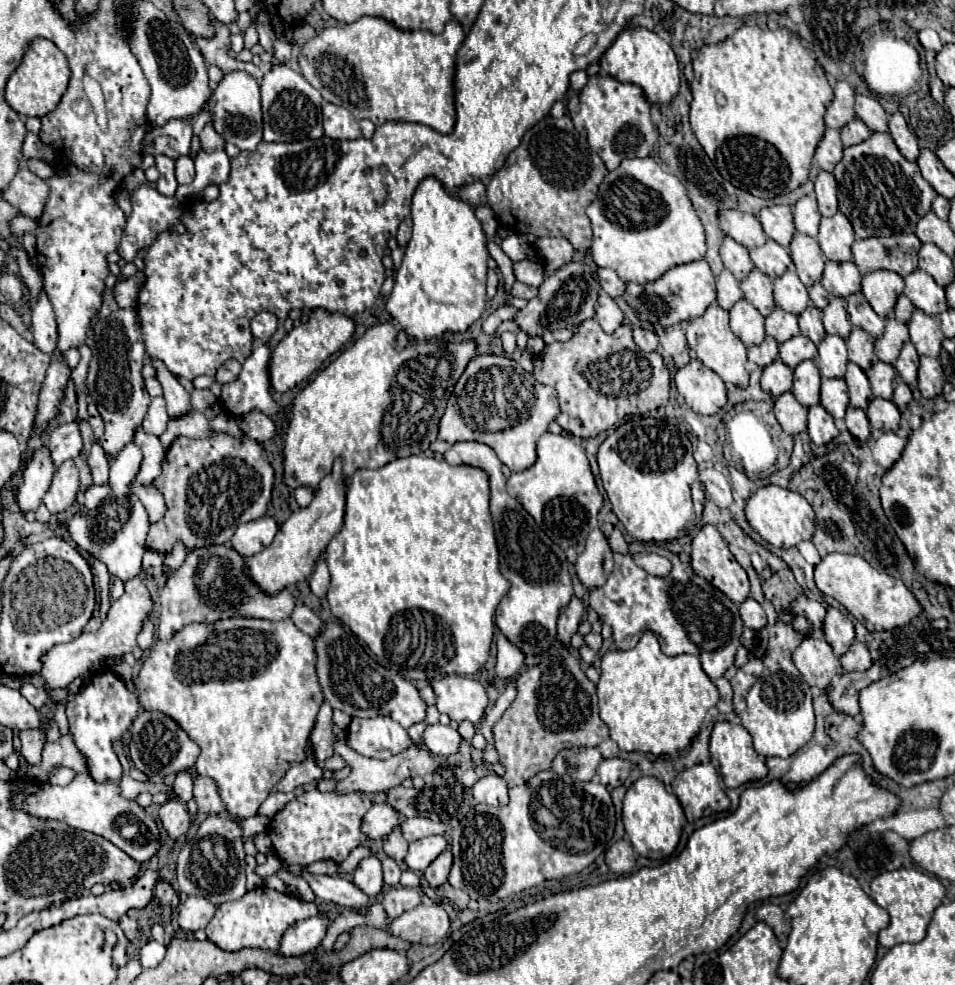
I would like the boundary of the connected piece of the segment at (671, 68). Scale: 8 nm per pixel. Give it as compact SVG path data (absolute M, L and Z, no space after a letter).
M624 28L618 38L612 42L612 46L602 54L600 68L604 68L606 74L620 82L634 82L638 84L648 102L654 106L668 106L668 102L678 94L680 88L680 76L678 76L678 60L674 56L674 50L668 42L664 42L656 32L648 28Z

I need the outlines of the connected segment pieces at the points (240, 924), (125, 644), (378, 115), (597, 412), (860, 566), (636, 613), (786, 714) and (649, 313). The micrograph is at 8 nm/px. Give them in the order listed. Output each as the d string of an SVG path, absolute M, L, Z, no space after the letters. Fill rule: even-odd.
M256 888L252 892L246 892L244 898L236 902L224 902L218 906L216 916L210 920L210 924L204 928L210 942L220 946L228 952L238 952L242 948L264 948L264 950L278 950L280 940L288 926L292 926L298 920L316 916L318 908L314 902L304 902L300 898L280 894L272 888Z
M142 571L137 577L124 582L124 594L112 602L106 620L102 622L96 634L82 634L68 644L58 644L50 652L42 656L42 668L34 672L46 688L58 690L66 688L78 676L92 676L94 668L98 668L98 660L128 654L136 646L136 634L142 628L142 620L152 612L152 598L148 588L144 586L145 573Z
M364 16L346 26L334 26L320 32L316 38L308 40L298 56L302 76L320 90L326 102L348 108L358 120L368 118L376 126L388 120L416 122L434 128L440 134L450 134L456 122L454 110L454 58L464 40L464 30L456 20L450 20L442 34L432 34L426 30L402 32L396 30L382 18Z
M590 318L584 320L572 340L568 342L554 342L550 346L544 346L544 350L534 358L534 378L544 384L552 386L558 392L558 404L560 414L556 422L562 426L562 430L570 432L576 438L592 438L600 432L618 426L626 416L638 416L648 414L660 406L668 404L668 390L670 390L670 374L662 362L662 356L656 352L642 352L632 342L632 328L628 324L622 324L616 332L606 334L600 330L600 324Z
M826 554L820 564L814 566L814 584L826 596L836 598L856 620L860 620L870 632L892 630L908 624L920 614L918 600L904 586L900 578L892 578L884 572L874 570L864 558L852 554Z
M632 542L628 554L614 552L614 570L602 588L590 592L590 608L598 612L602 622L612 626L612 638L618 648L632 648L642 632L654 632L666 656L696 656L712 680L718 680L734 664L744 628L736 602L716 590L708 580L696 576L690 564L680 562L678 554L652 542ZM634 552L656 552L666 556L672 562L672 574L666 578L650 576L634 562Z
M782 620L766 624L758 630L758 646L750 652L750 662L738 668L736 676L730 680L734 688L734 712L754 738L754 750L766 758L790 758L806 746L814 734L812 692L792 662L792 652L798 644L800 638L790 624Z
M696 260L696 262L674 266L666 274L662 274L658 280L648 284L626 282L624 298L628 306L636 312L636 318L642 320L646 326L666 328L680 322L696 320L704 314L704 310L716 300L714 276L704 260Z

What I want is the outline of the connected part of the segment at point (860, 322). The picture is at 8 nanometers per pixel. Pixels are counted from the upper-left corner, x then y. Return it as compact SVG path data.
M854 292L846 298L848 302L848 320L854 324L854 326L860 326L862 330L866 330L868 334L872 336L880 336L884 332L884 322L886 318L876 314L872 310L872 306L868 306L868 300L864 298L862 292Z

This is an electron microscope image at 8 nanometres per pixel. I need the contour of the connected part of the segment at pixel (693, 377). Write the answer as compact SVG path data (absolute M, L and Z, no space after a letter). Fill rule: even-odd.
M698 358L678 368L674 382L680 396L698 414L716 414L726 404L726 386L722 378Z

